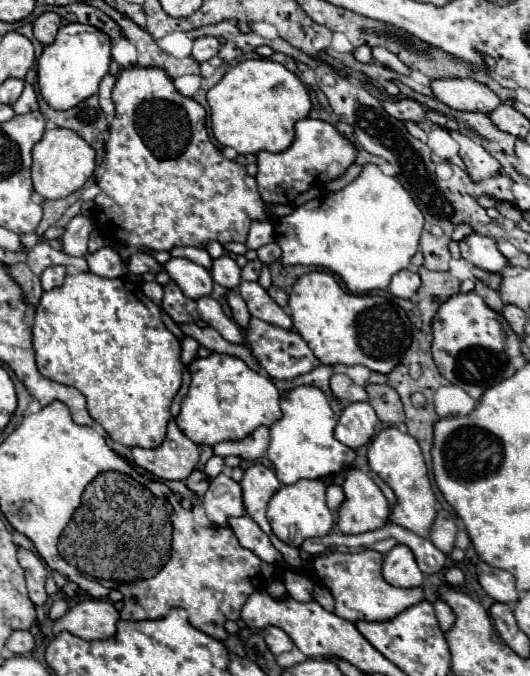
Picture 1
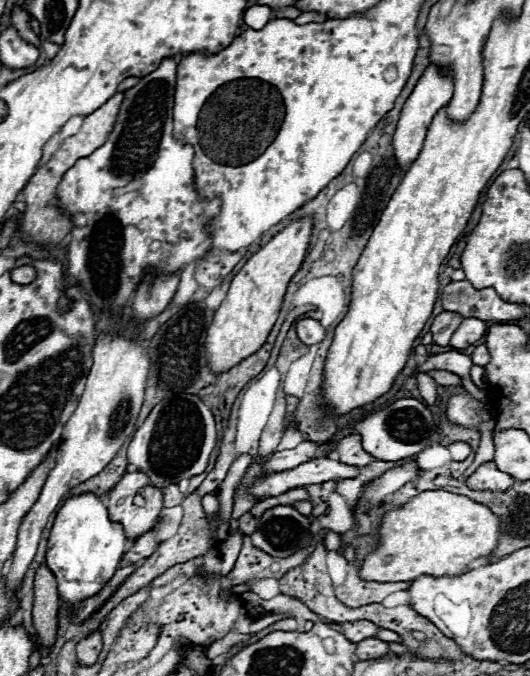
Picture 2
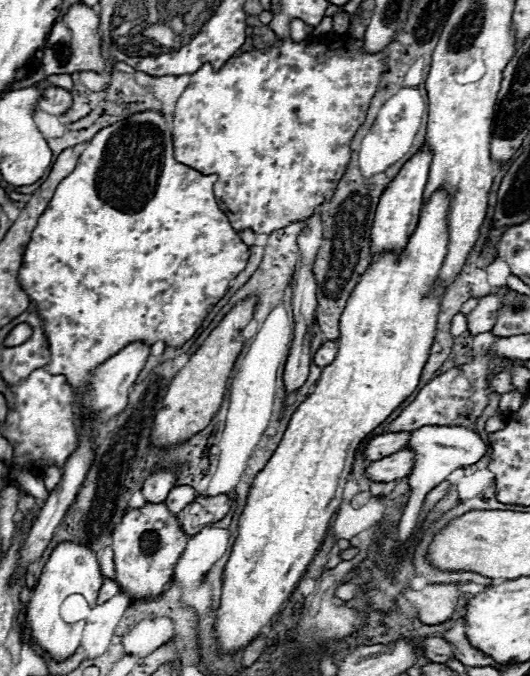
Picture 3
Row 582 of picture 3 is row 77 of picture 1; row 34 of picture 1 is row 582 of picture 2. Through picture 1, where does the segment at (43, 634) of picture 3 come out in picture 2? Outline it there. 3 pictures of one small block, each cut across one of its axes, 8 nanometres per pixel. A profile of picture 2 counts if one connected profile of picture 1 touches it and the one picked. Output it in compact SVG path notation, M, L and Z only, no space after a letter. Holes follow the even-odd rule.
M82 494L68 498L58 510L46 550L46 566L56 576L60 600L68 606L76 606L86 598L96 596L106 586L100 582L108 582L118 570L124 552L126 536L122 524L108 518L108 510L98 496Z

